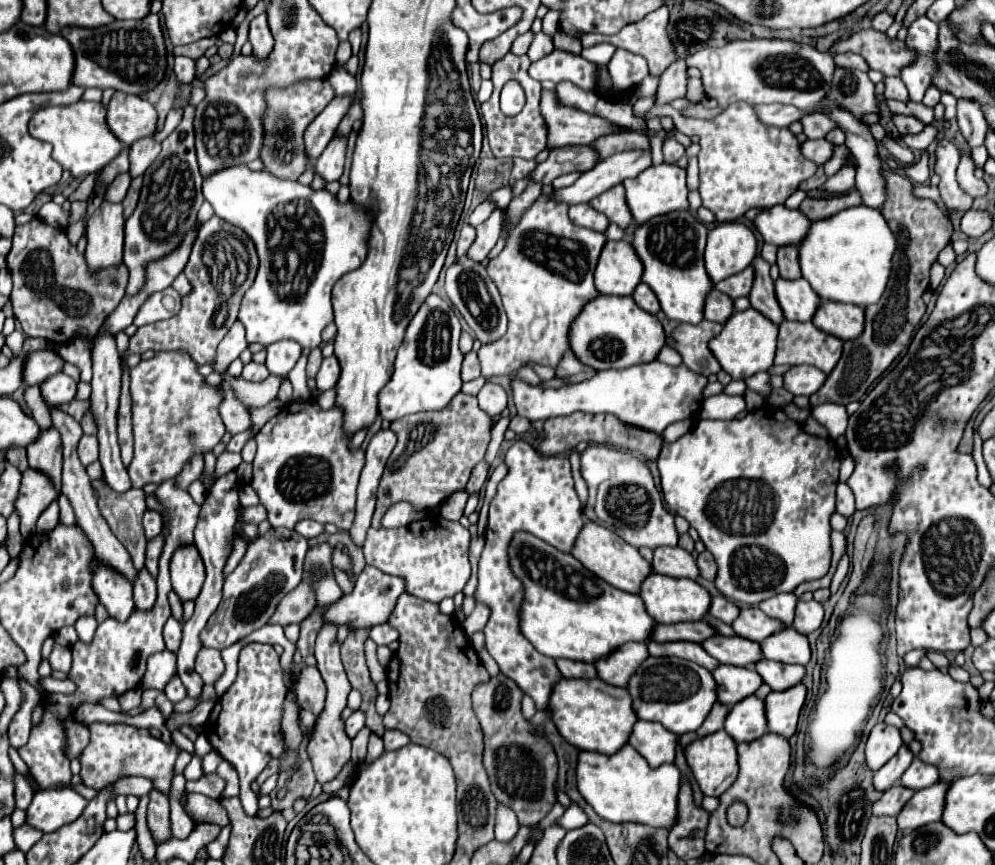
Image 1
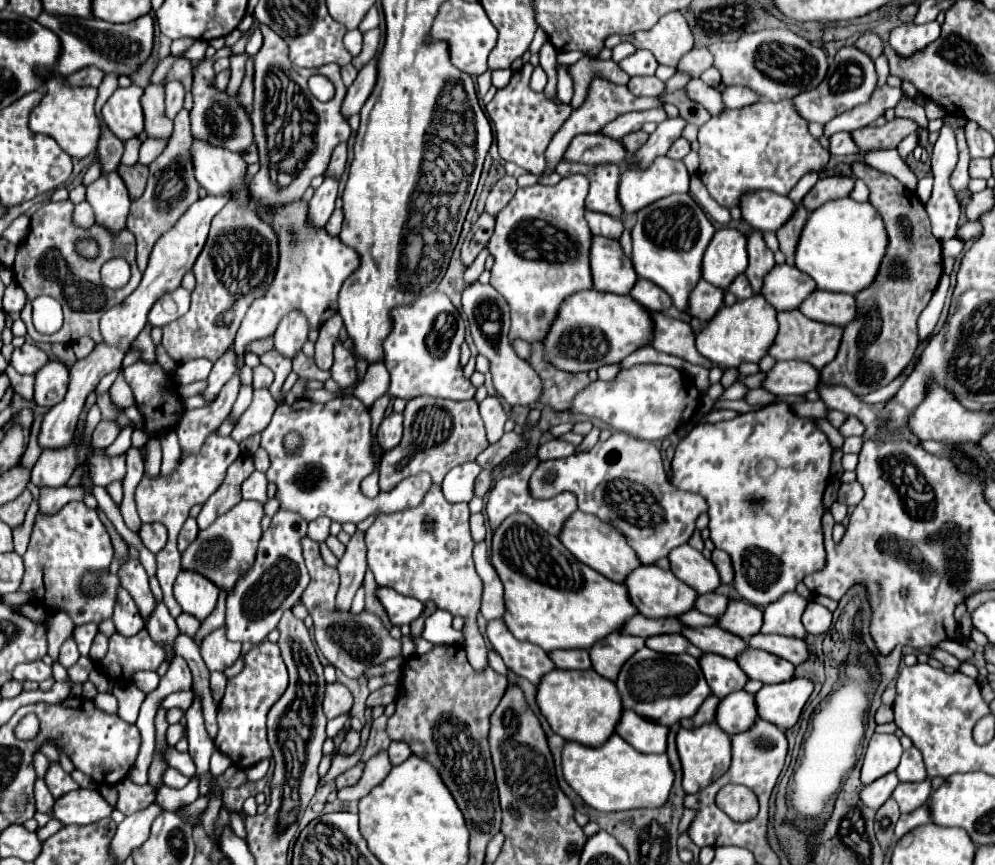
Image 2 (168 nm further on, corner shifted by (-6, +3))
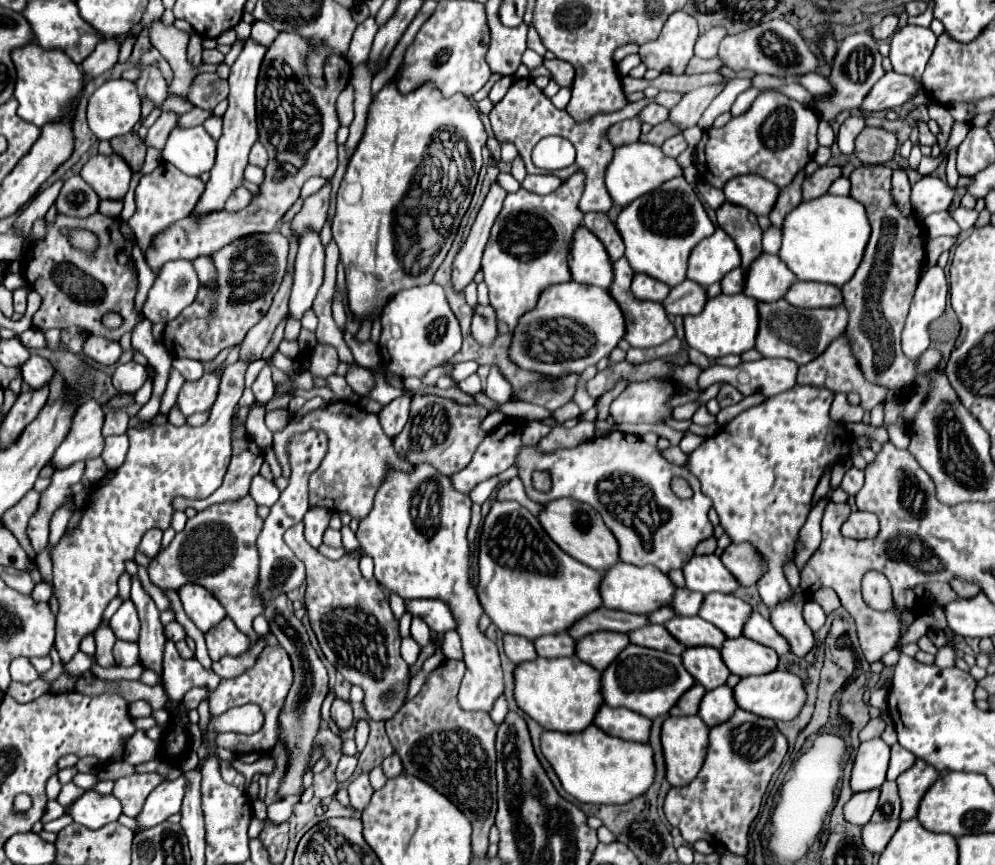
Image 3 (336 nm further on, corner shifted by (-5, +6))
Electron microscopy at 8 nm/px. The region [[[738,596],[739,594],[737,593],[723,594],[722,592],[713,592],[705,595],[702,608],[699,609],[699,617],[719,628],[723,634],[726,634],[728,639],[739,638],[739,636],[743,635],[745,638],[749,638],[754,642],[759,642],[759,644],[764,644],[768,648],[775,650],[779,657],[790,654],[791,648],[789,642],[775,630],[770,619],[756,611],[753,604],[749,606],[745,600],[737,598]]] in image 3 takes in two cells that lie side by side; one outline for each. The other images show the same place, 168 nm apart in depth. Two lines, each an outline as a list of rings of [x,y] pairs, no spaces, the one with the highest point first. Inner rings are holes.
[[[722,592],[705,595],[699,617],[719,628],[728,639],[739,638],[747,620],[750,620],[751,613],[755,611],[755,606],[749,606],[745,600],[737,598],[738,596],[737,593]]]
[[[758,611],[751,613],[750,620],[747,620],[746,627],[743,628],[743,636],[759,644],[764,644],[775,650],[779,657],[790,654],[789,642],[781,636],[768,617],[762,616]]]

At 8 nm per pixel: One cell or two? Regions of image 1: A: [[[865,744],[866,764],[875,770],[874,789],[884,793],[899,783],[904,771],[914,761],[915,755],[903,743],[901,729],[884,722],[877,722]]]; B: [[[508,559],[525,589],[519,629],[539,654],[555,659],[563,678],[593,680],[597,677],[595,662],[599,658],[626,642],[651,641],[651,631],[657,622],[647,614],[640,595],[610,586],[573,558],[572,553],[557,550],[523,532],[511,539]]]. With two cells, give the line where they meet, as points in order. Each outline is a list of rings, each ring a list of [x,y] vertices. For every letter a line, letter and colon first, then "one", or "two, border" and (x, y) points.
A: two, border (902, 742), (895, 754), (875, 771)
B: two, border (555, 659), (566, 657), (571, 660), (594, 663)

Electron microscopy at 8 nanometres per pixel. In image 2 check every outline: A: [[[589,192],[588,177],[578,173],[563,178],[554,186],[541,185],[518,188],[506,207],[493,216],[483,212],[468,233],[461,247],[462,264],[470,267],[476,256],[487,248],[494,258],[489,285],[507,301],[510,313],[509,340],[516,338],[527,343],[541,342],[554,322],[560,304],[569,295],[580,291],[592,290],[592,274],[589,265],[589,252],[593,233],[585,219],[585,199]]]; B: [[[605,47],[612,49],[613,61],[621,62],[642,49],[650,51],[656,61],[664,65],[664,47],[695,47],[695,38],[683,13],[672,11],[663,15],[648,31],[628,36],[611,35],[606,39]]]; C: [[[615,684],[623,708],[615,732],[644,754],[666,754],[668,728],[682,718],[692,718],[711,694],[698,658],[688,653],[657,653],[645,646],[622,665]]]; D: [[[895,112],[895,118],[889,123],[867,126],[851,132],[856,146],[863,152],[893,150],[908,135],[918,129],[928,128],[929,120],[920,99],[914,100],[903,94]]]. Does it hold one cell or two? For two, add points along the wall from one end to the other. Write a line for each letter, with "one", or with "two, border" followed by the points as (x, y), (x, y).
A: two, border (495, 216), (494, 229), (487, 242), (487, 247)
B: two, border (612, 49), (619, 42), (623, 41), (628, 41), (636, 49)
C: two, border (623, 710), (626, 708), (634, 710), (641, 717), (649, 718), (668, 727)
D: two, border (895, 117), (910, 118), (919, 128)

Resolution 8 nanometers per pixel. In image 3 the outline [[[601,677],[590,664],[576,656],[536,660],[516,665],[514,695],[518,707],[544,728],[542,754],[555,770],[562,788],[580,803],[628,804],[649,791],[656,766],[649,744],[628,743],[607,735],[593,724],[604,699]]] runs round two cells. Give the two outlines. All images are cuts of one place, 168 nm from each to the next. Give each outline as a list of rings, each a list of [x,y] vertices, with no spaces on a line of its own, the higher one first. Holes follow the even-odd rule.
[[[577,655],[558,659],[537,657],[536,660],[516,665],[515,701],[544,731],[576,734],[593,724],[599,708],[604,704],[601,677],[602,673],[577,658]]]
[[[595,724],[576,734],[543,731],[540,747],[562,788],[580,803],[628,804],[648,792],[655,782],[654,753],[649,744],[628,743],[628,740],[607,735]]]

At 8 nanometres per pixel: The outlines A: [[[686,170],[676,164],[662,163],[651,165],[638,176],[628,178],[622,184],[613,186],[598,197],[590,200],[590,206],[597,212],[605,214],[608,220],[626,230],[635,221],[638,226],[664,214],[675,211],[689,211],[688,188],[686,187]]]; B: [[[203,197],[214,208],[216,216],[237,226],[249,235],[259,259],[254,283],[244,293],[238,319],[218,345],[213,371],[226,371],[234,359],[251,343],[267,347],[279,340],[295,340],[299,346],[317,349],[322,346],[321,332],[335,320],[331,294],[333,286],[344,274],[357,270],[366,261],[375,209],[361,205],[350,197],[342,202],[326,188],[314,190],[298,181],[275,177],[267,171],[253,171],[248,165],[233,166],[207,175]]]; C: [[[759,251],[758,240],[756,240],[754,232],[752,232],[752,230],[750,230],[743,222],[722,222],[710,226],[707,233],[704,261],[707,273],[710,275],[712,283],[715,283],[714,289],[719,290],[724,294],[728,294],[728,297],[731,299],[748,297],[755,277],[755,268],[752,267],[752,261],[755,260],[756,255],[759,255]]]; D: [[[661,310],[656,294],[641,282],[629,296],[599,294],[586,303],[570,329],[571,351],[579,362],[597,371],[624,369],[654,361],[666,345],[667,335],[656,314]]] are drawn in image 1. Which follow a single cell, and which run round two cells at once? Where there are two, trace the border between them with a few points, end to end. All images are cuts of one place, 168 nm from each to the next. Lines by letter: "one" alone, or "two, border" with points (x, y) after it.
A: two, border (623, 184), (626, 205), (633, 220)
B: two, border (238, 318), (244, 329), (245, 340), (249, 344)
C: two, border (751, 265), (733, 273), (715, 283)
D: two, border (632, 295), (631, 297), (638, 305), (655, 315)

